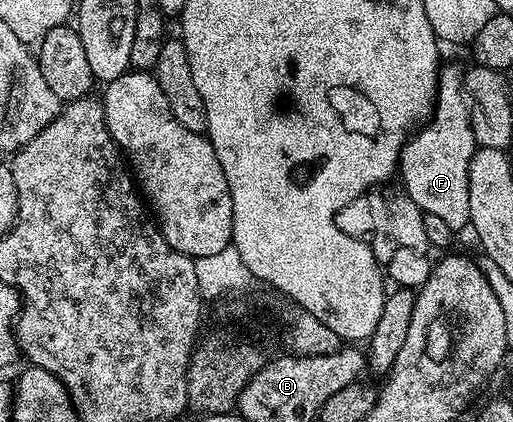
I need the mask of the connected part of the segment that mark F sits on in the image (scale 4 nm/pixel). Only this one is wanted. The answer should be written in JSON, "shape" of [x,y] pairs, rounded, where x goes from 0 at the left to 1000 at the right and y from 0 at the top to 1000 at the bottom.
{"shape":[[[883,152],[869,161],[865,154],[852,173],[852,235],[844,242],[844,273],[799,320],[782,360],[780,434],[801,479],[809,479],[821,502],[864,517],[885,545],[910,536],[918,498],[914,384],[930,358],[934,346],[918,308],[901,164]]]}

